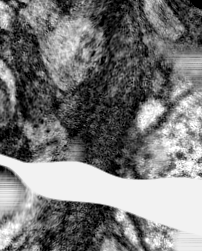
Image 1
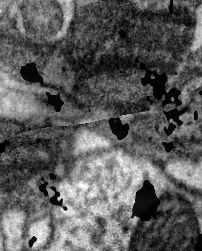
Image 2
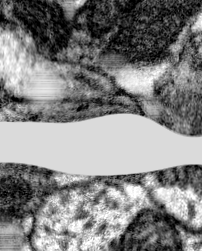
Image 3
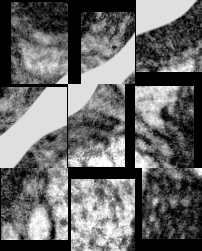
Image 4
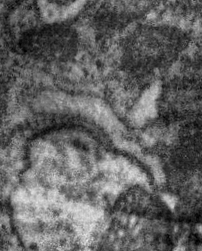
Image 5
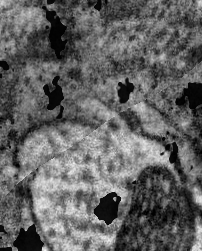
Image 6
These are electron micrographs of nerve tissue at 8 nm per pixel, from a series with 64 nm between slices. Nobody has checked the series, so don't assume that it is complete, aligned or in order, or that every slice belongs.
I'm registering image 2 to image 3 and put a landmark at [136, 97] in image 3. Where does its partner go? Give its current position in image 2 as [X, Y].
[151, 120]

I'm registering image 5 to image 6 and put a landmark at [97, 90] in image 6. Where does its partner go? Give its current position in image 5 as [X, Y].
[101, 87]

